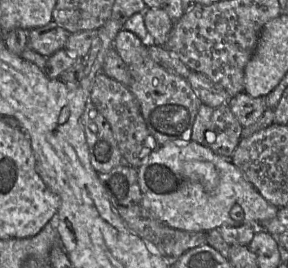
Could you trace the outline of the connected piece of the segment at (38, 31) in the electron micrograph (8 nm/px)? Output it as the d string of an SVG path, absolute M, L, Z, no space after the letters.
M51 21L49 24L28 31L27 47L44 57L64 49L70 33Z

